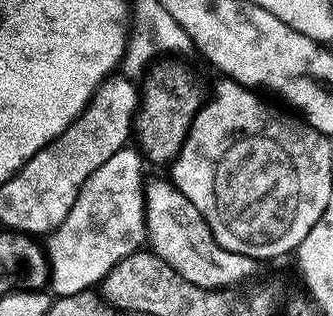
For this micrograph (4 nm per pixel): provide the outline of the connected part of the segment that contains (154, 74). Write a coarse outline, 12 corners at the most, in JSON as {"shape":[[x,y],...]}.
{"shape":[[177,59],[146,72],[133,119],[146,162],[172,162],[203,97]]}

